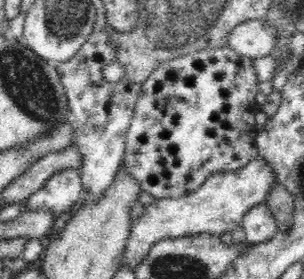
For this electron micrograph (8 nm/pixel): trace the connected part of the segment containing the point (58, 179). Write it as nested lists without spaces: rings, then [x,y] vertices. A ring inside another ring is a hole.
[[[70,167],[54,173],[44,187],[25,199],[22,211],[38,211],[45,207],[51,211],[53,217],[57,218],[64,211],[71,209],[78,201],[80,193],[82,193],[80,174]]]

